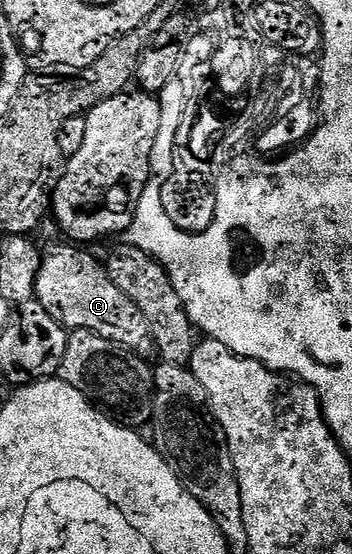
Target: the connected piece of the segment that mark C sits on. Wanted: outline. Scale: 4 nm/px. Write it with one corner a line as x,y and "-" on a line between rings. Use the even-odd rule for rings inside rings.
66,242
42,252
41,269
37,273
35,299
62,327
77,331
94,331
106,339
114,339
116,343
133,351
137,355
151,357
156,354
155,342
149,329
149,321
113,285
107,275
106,266
90,255
90,250
79,245
68,245
-
64,243
64,244
63,244
-
71,246
71,247
66,247

